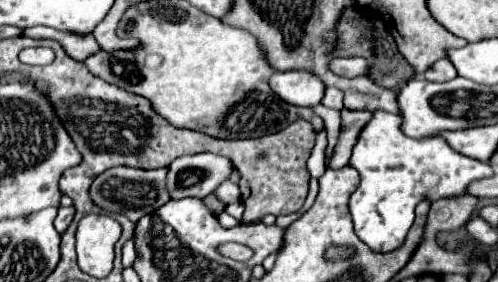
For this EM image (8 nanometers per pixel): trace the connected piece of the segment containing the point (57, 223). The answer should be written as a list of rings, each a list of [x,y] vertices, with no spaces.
[[[59,207],[57,216],[54,220],[54,226],[56,230],[62,234],[73,221],[73,215],[75,215],[75,209],[73,207]]]

